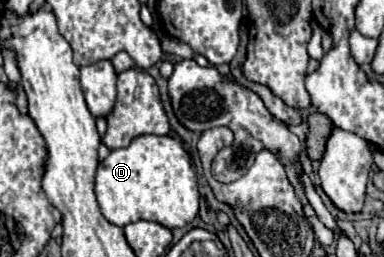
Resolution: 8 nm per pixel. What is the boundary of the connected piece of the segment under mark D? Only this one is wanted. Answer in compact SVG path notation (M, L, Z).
M137 135L127 147L113 149L99 161L95 195L105 219L119 227L147 219L175 229L189 225L199 213L197 175L181 141L171 135Z

